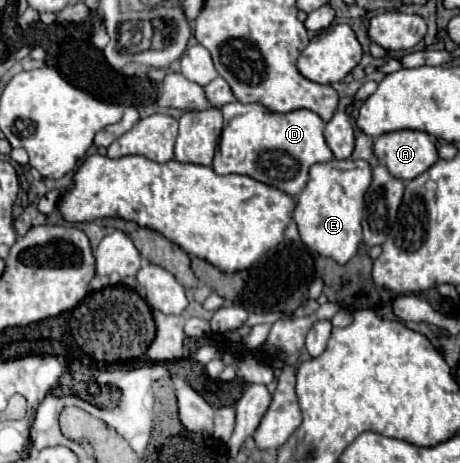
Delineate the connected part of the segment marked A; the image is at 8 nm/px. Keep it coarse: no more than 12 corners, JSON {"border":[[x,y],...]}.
{"border":[[419,130],[375,138],[375,156],[401,180],[439,160]]}

